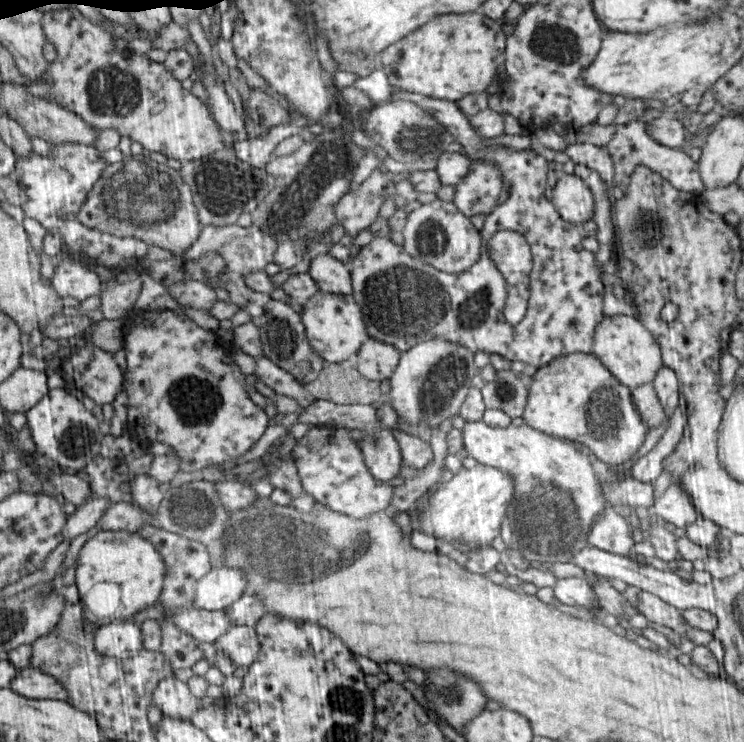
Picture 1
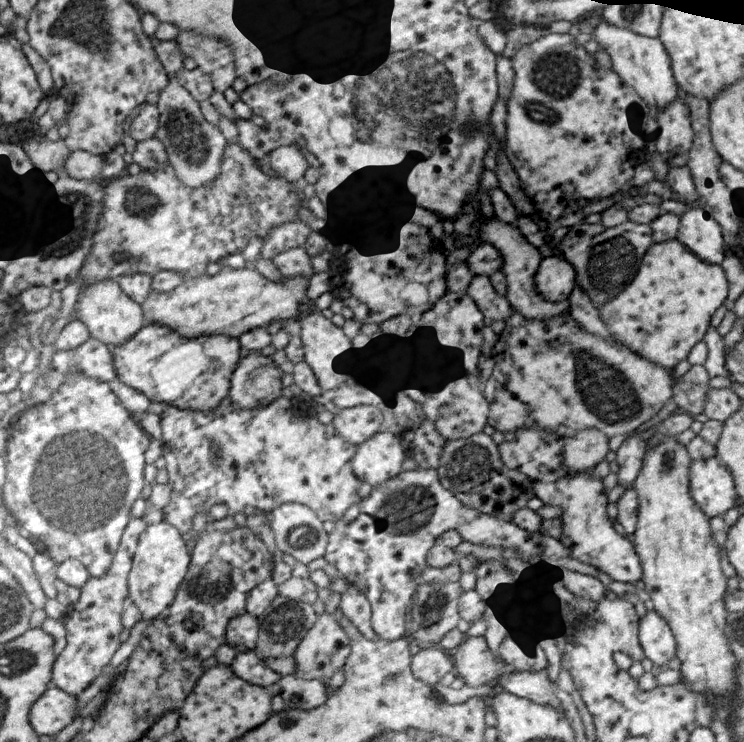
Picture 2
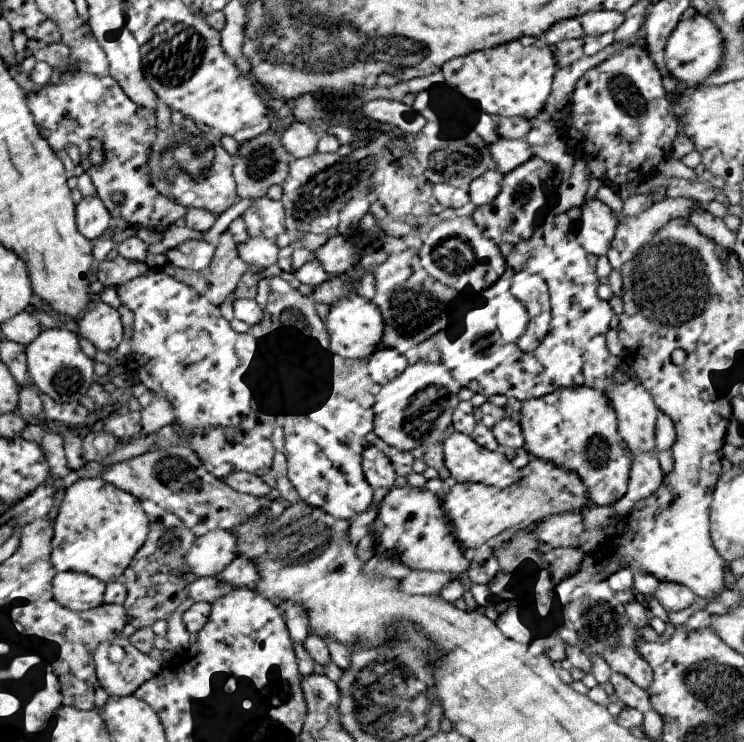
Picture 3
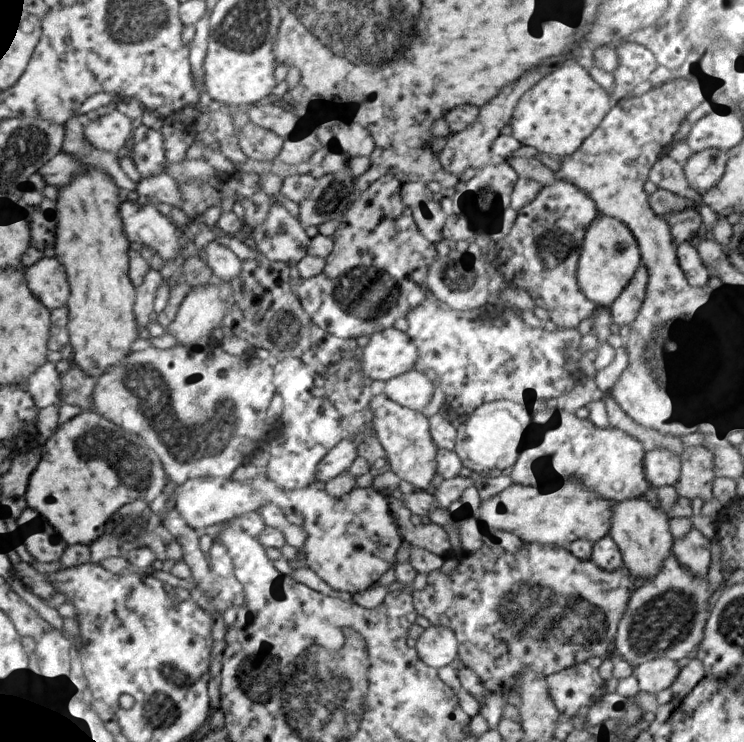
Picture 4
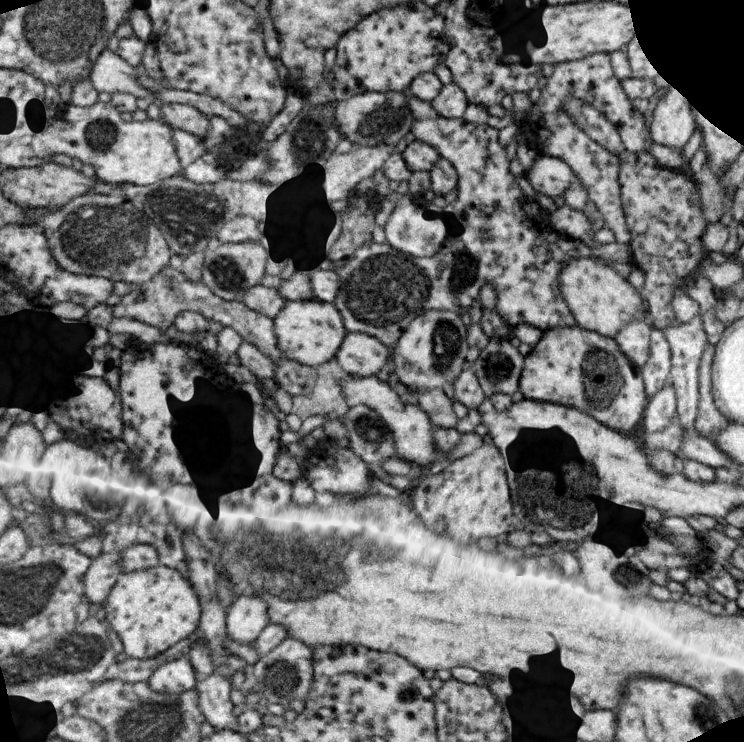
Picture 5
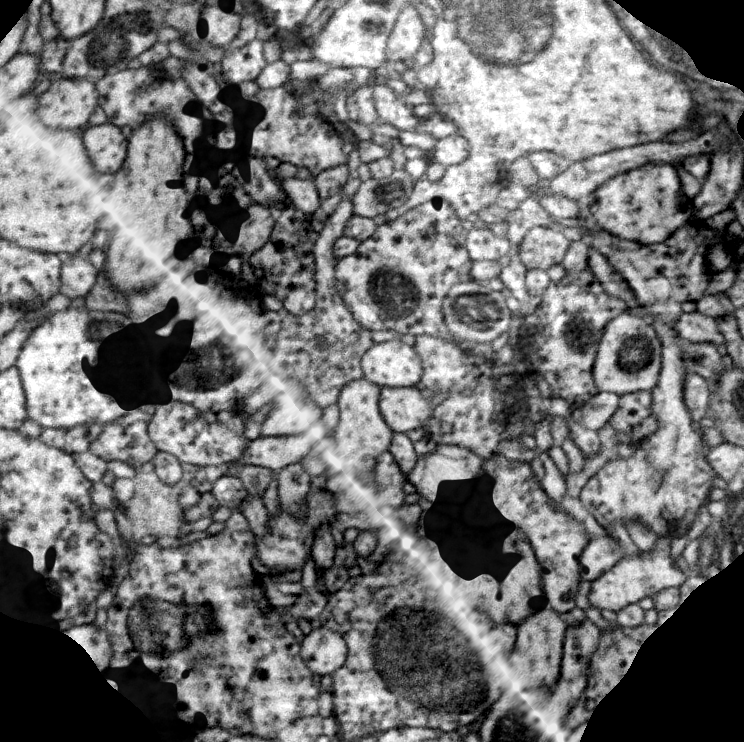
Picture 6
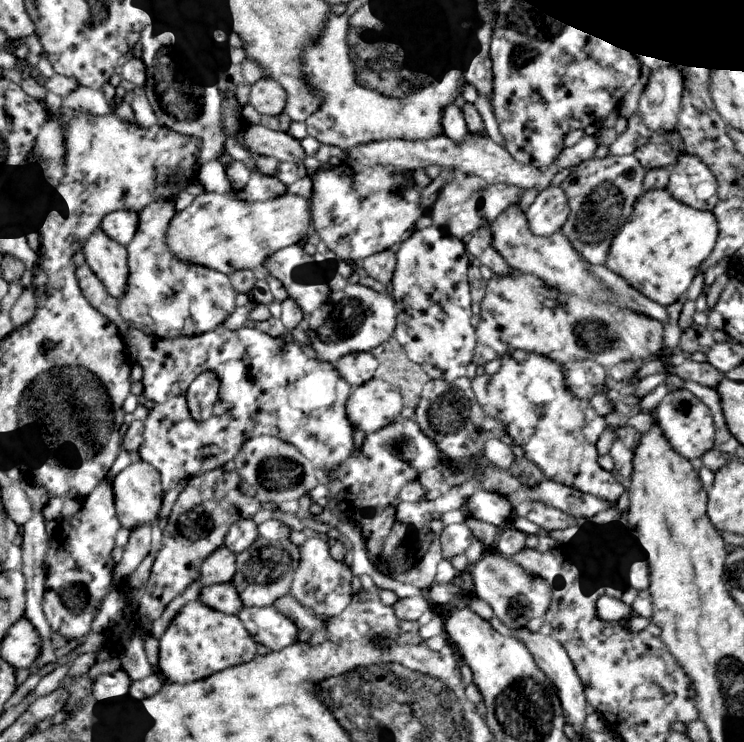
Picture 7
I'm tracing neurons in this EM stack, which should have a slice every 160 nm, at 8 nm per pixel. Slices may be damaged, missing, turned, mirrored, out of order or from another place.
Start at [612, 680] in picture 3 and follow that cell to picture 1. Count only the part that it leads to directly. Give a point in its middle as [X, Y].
[654, 610]

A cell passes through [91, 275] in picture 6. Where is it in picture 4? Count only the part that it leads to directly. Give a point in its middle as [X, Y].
[44, 386]

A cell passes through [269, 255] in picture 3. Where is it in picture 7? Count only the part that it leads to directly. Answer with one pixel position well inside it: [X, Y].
[495, 509]

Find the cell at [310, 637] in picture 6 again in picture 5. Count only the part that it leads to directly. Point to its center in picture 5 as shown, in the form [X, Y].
[613, 574]

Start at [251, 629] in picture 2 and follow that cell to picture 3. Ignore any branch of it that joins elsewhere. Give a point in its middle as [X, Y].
[505, 154]

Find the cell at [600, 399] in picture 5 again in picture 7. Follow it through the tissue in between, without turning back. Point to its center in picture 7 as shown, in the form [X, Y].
[165, 297]

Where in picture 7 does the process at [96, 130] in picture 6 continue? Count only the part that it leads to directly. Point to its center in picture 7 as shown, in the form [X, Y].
[685, 421]

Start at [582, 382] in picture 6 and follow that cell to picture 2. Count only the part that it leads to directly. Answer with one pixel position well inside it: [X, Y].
[225, 565]

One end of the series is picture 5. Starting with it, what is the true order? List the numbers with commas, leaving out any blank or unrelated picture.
5, 1, 3, 7, 2, 4, 6

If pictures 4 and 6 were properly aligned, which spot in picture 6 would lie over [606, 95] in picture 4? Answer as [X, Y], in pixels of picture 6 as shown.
[693, 210]

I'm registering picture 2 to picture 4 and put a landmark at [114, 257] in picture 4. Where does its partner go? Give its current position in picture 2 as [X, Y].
[652, 521]

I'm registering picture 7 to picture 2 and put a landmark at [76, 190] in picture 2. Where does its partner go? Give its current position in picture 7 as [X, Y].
[66, 124]

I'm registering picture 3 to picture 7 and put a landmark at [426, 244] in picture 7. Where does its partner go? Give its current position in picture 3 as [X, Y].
[336, 504]

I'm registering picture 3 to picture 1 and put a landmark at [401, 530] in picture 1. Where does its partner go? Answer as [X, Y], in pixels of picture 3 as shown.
[370, 533]

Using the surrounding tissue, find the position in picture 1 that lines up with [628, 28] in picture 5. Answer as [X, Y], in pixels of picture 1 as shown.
[686, 76]

